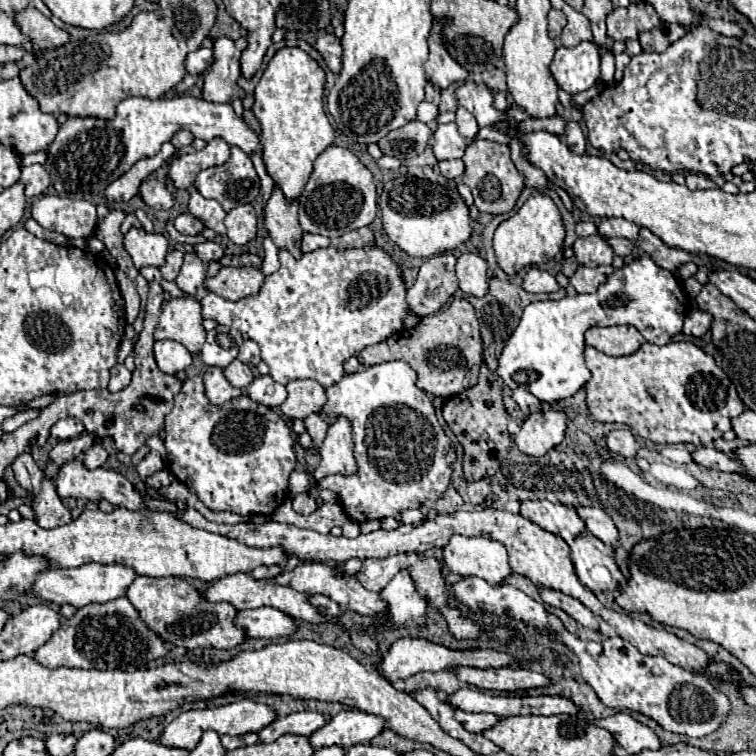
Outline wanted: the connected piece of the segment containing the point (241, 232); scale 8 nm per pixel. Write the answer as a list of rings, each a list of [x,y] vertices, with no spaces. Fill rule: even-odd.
[[[250,203],[238,205],[236,209],[232,209],[226,215],[224,225],[228,229],[228,239],[232,243],[246,245],[250,239],[256,237],[256,213],[254,213],[254,207]]]

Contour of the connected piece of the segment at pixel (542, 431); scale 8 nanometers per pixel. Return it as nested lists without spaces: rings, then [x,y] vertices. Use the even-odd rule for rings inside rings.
[[[538,411],[532,413],[514,435],[518,449],[532,457],[542,457],[564,439],[566,415],[562,411]]]

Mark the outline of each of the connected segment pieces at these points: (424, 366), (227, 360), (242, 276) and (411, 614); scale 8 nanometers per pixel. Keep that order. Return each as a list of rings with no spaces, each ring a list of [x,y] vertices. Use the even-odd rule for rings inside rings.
[[[454,299],[436,315],[422,317],[418,327],[402,329],[382,343],[366,347],[358,359],[362,365],[378,365],[384,361],[402,359],[418,373],[418,387],[430,395],[452,397],[478,383],[484,343],[478,327],[474,307],[466,299]]]
[[[218,325],[216,329],[206,333],[206,343],[202,345],[200,357],[206,365],[216,365],[216,367],[228,367],[242,345],[242,337],[238,331]]]
[[[222,267],[216,277],[206,279],[206,287],[228,301],[240,301],[248,295],[256,295],[264,279],[264,273],[254,267]]]
[[[400,571],[388,587],[380,593],[384,601],[388,601],[386,623],[392,627],[402,625],[424,625],[426,623],[426,601],[418,595],[410,575]]]

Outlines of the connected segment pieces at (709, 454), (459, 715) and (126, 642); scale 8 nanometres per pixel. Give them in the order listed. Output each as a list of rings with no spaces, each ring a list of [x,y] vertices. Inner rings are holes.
[[[700,447],[696,451],[692,451],[692,461],[710,469],[718,469],[718,471],[740,471],[740,463],[736,463],[732,457],[728,457],[726,453],[720,453],[716,449],[708,449],[708,447]]]
[[[456,711],[456,719],[470,733],[482,733],[486,729],[492,729],[500,721],[494,713],[466,713],[466,711]]]
[[[120,597],[112,603],[92,603],[78,609],[70,619],[64,621],[60,631],[56,631],[56,635],[34,653],[34,659],[48,669],[146,669],[150,663],[164,659],[168,653],[168,643],[144,623],[140,613],[126,597]]]

